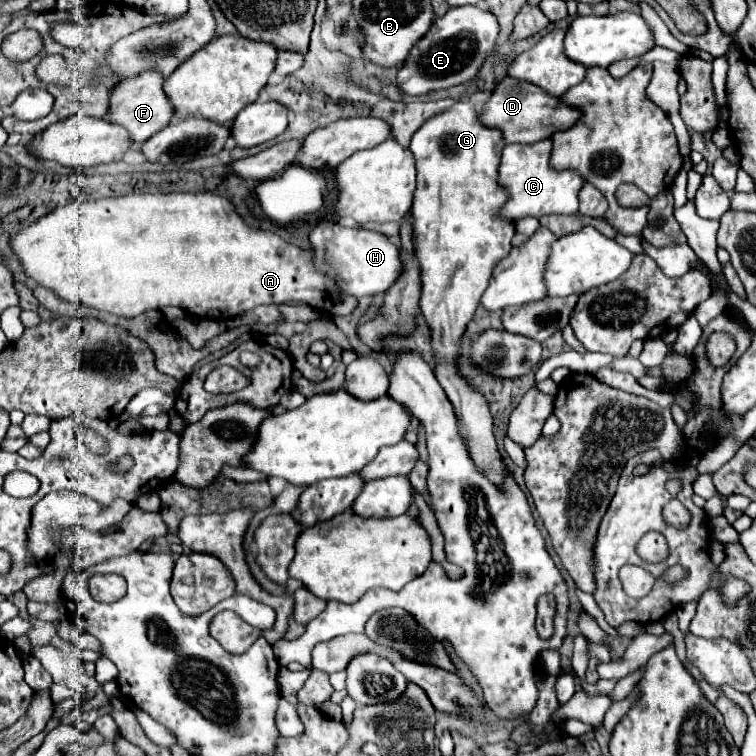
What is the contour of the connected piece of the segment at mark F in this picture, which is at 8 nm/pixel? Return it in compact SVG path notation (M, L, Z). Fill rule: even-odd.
M147 71L147 73L141 73L133 79L121 81L111 91L109 111L107 111L105 119L109 123L117 123L119 127L125 127L129 131L131 143L137 143L137 147L141 143L145 143L145 139L149 139L149 135L155 135L157 131L161 131L173 117L173 107L163 93L163 81L165 79L161 75Z

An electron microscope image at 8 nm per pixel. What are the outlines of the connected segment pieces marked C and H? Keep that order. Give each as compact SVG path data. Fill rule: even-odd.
M551 139L533 145L505 145L499 163L499 185L509 193L507 203L501 207L499 217L507 221L519 221L523 217L543 215L575 215L577 193L583 187L577 171L553 171L549 167Z
M319 221L311 235L309 243L313 251L313 265L335 279L335 283L345 291L345 295L363 297L363 295L379 295L385 293L401 271L399 251L397 247L381 233L367 231L367 229L351 229L339 227L335 221Z

